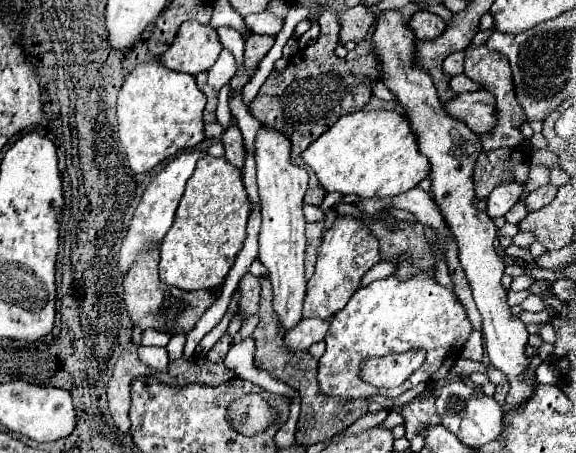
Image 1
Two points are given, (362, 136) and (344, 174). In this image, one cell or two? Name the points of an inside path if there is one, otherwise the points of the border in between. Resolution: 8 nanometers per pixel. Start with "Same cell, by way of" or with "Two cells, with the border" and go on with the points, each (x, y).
Same cell, by way of (344, 155)

